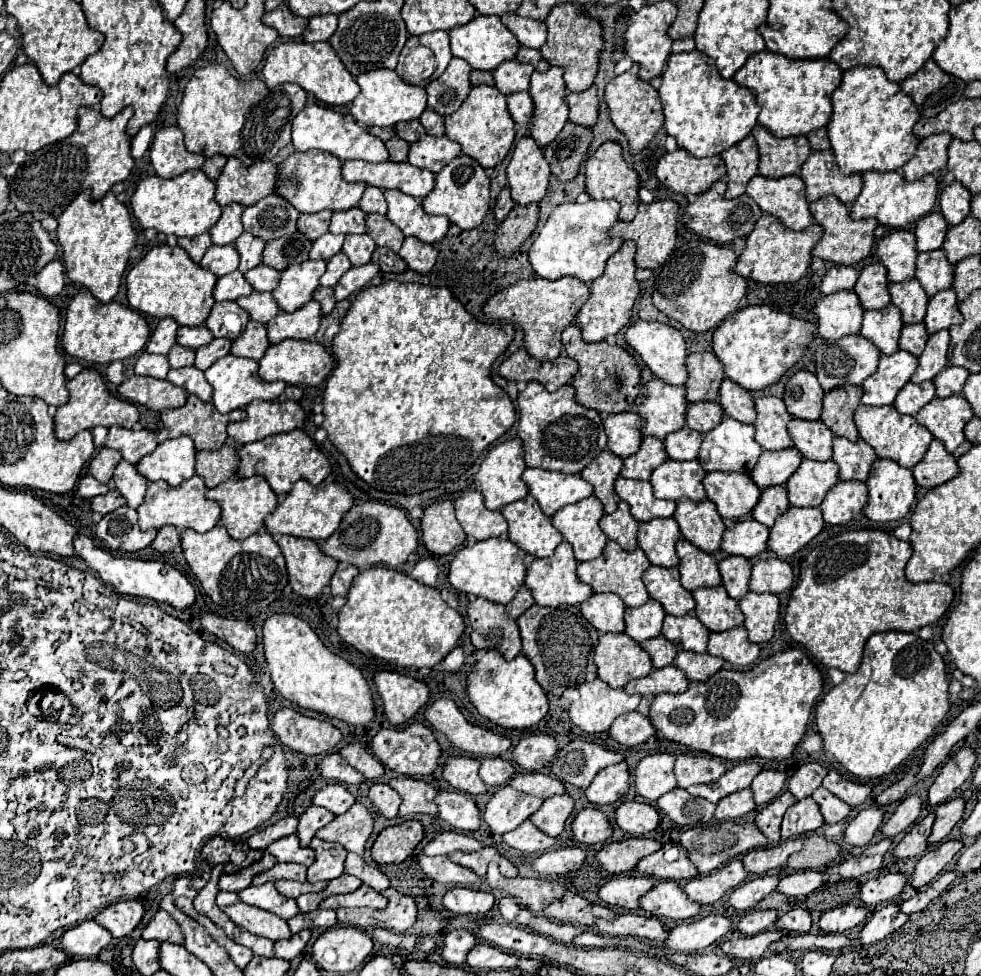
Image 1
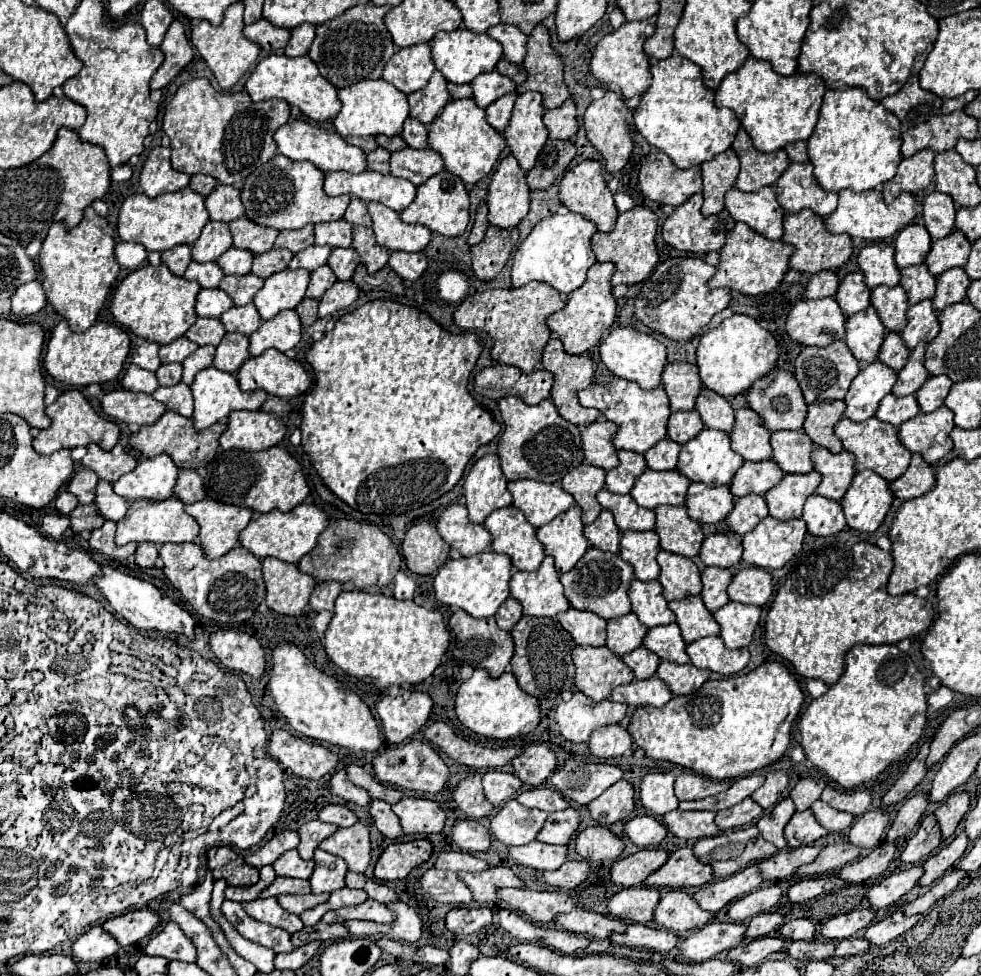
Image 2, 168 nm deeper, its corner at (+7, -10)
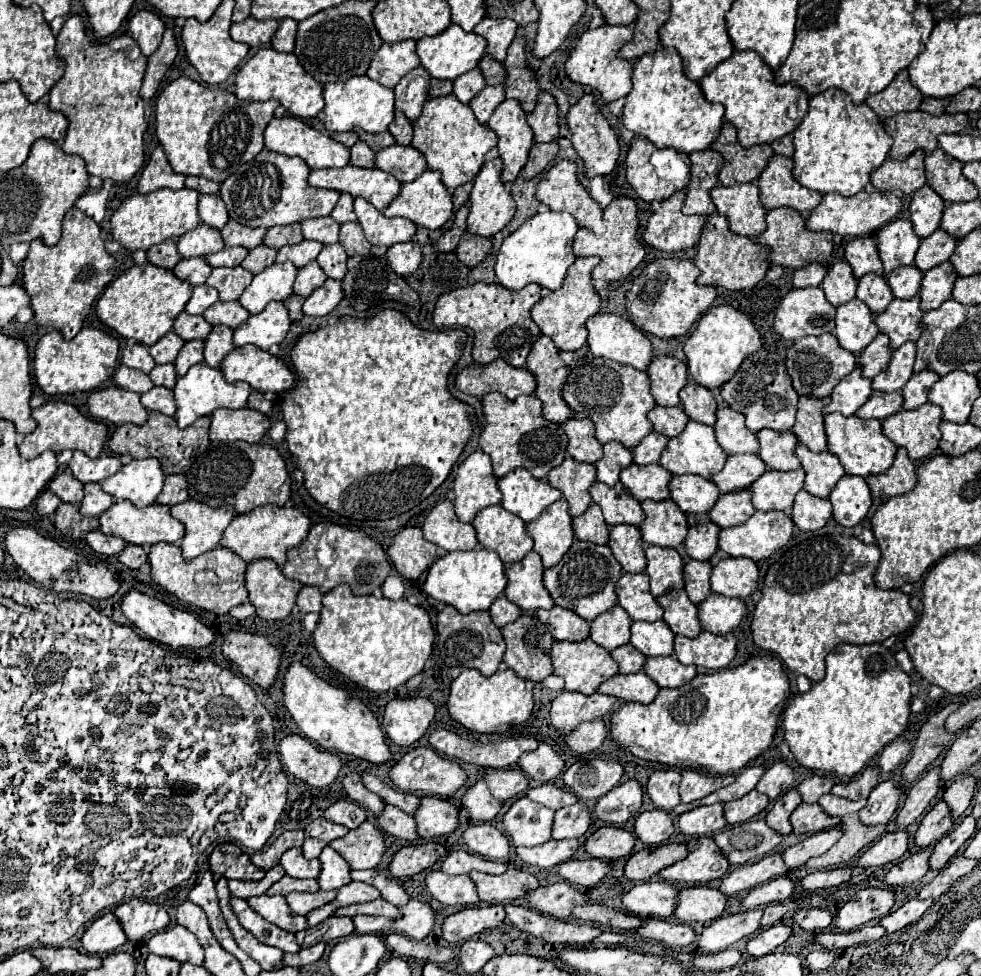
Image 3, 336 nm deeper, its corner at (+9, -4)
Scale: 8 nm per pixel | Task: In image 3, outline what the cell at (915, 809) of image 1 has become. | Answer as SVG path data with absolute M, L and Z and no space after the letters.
M940 766L938 768L930 768L926 774L920 776L920 780L910 788L908 798L904 802L904 808L900 810L896 824L898 828L908 828L910 824L914 824L932 804L932 800L936 798L940 788Z

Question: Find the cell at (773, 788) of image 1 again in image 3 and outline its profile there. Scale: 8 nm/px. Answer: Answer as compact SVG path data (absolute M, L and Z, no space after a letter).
M776 762L760 778L760 784L756 784L756 790L762 792L762 794L766 794L770 800L776 800L784 792L788 792L792 784L794 784L794 772L792 772L792 768L786 766L784 762Z

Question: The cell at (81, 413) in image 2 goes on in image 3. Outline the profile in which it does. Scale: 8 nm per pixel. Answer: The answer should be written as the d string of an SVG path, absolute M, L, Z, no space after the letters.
M60 400L46 402L40 408L32 410L32 418L38 424L36 430L32 434L24 436L18 444L18 452L26 460L32 460L46 450L52 450L56 454L64 452L64 450L80 450L88 458L98 458L106 440L108 440L108 428L102 422L82 416L72 404L66 404L66 402L60 402Z

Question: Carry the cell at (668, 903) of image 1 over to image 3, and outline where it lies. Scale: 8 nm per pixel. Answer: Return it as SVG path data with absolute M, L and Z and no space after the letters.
M692 886L684 888L678 894L678 908L674 916L682 922L712 922L726 908L726 896L718 888L708 886Z

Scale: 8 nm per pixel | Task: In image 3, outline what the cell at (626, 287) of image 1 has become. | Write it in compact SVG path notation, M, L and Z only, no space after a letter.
M596 256L576 258L572 268L568 268L568 276L564 278L562 286L554 292L544 294L544 298L540 298L540 302L534 304L530 310L530 316L538 324L540 332L548 336L558 350L578 350L580 346L586 344L588 332L584 328L584 322L586 318L594 316L600 310L600 296L594 292L590 278L590 272L596 264L598 264Z

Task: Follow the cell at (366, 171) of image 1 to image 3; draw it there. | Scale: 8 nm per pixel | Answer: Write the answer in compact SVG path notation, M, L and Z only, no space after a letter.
M356 166L312 170L308 176L308 184L314 188L348 192L354 198L362 196L376 210L384 210L386 204L390 204L400 190L400 182L388 172L382 172L378 168L356 168Z

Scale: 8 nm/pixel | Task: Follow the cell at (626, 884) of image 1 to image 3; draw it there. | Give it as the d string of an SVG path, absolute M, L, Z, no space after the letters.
M664 880L636 884L622 896L624 910L640 918L670 918L676 910L678 888Z

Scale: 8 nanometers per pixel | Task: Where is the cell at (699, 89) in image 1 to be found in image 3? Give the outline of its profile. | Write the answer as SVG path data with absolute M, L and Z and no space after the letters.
M658 48L654 54L644 54L632 64L632 90L626 96L622 110L622 124L636 136L648 138L656 148L676 148L684 154L706 150L720 124L724 122L724 108L710 104L698 86L684 76L680 56L674 48Z

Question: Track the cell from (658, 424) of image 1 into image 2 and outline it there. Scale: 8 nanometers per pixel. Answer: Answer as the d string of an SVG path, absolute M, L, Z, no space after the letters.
M618 380L616 384L606 384L606 386L604 384L594 384L586 390L582 390L578 394L578 398L580 398L582 406L600 410L608 420L612 420L620 426L620 430L614 438L614 446L618 450L634 450L634 452L644 454L656 442L666 438L668 418L670 418L672 410L668 406L668 396L666 396L662 386L654 388L654 390L642 390L634 382Z

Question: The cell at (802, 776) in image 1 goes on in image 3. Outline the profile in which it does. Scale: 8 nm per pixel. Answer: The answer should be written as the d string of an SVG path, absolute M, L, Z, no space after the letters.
M812 776L812 778L806 778L796 790L802 794L802 800L808 802L808 804L814 804L818 802L820 796L828 794L834 786L834 780L828 778L828 776Z

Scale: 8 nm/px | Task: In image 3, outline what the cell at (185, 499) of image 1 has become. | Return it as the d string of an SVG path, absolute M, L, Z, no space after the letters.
M118 500L106 512L102 512L98 520L100 520L100 530L104 534L120 536L126 544L136 544L136 546L146 546L146 544L152 546L152 544L158 544L158 542L174 544L176 540L180 540L184 536L184 526L180 522L176 522L176 518L170 516L168 506L160 506L160 504L136 508L134 504L130 504L126 500Z

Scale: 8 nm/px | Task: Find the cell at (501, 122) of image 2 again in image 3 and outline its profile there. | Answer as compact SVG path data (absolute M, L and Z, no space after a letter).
M498 84L498 86L486 86L478 96L474 96L470 100L470 108L472 108L476 120L480 124L486 124L488 118L492 116L492 112L494 112L494 108L498 104L502 104L504 98L506 96L504 96L504 86L502 84Z

